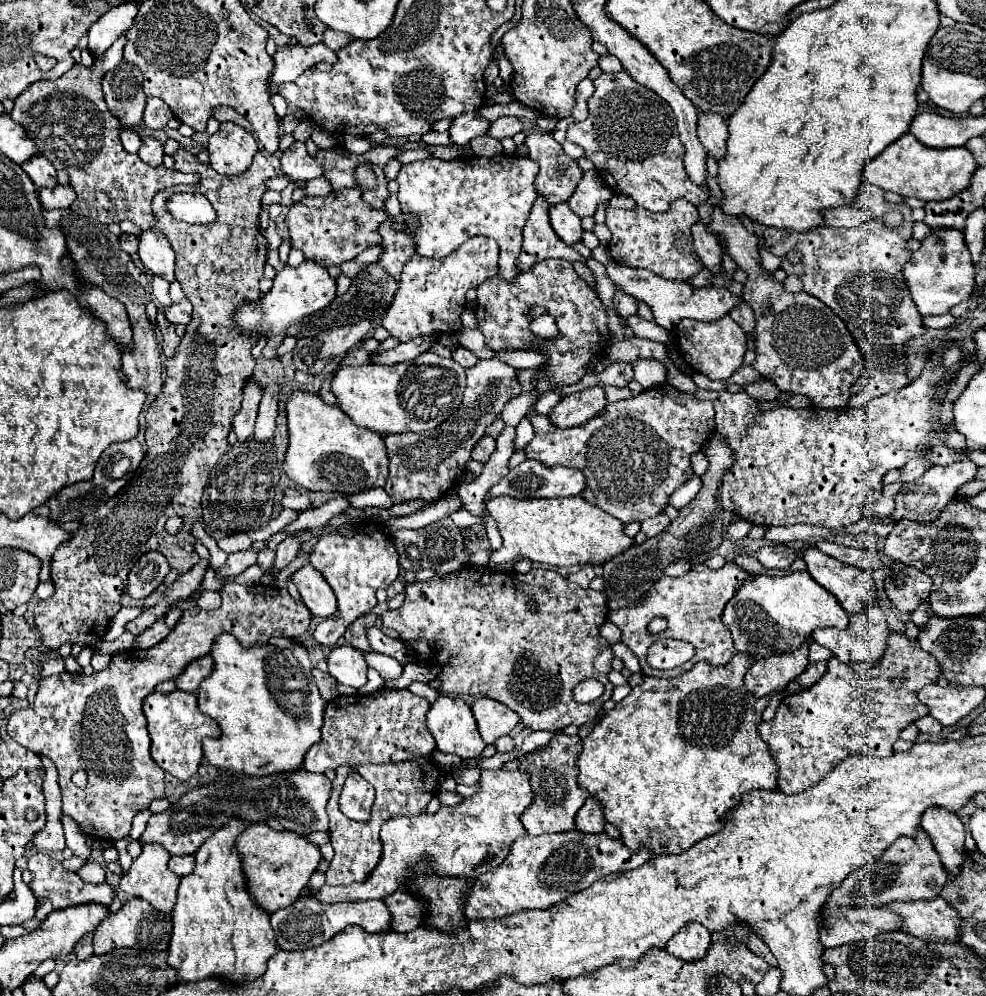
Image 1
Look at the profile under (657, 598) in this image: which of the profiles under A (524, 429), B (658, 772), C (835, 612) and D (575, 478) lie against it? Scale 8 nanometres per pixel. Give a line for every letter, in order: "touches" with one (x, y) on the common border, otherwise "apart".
A: apart
B: touches (710, 663)
C: touches (722, 613)
D: apart

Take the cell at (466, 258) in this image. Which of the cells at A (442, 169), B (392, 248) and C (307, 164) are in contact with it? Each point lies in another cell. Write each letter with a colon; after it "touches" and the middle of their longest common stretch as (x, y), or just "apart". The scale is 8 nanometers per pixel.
A: touches (462, 244)
B: touches (405, 264)
C: apart

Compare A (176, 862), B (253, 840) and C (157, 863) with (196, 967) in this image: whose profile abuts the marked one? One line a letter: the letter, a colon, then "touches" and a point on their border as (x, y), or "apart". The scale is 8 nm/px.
A: touches (193, 868)
B: touches (244, 877)
C: touches (176, 894)

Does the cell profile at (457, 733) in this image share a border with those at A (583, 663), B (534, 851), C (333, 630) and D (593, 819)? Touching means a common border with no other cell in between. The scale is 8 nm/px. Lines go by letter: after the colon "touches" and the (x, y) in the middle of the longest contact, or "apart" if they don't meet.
A: touches (451, 695)
B: apart
C: apart
D: apart

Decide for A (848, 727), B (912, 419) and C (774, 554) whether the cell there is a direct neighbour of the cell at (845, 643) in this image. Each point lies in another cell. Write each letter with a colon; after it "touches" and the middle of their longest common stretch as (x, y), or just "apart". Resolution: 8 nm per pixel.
A: touches (864, 662)
B: apart
C: apart

